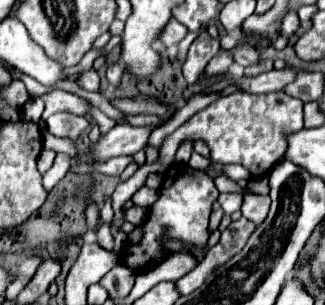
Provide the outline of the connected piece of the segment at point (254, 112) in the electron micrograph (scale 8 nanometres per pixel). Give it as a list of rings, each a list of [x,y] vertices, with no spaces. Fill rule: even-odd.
[[[234,92],[230,96],[222,96],[208,108],[196,112],[186,124],[182,124],[172,136],[168,136],[160,148],[160,158],[154,164],[144,164],[138,168],[138,172],[126,180],[120,182],[112,194],[112,208],[114,208],[114,220],[112,220],[112,238],[114,238],[114,254],[122,254],[122,250],[128,244],[128,236],[122,232],[122,226],[126,224],[124,218],[124,204],[132,198],[132,194],[144,184],[146,176],[150,172],[164,172],[172,162],[174,154],[182,140],[202,138],[210,148],[210,158],[220,164],[242,164],[248,168],[254,176],[262,176],[268,172],[286,152],[286,132],[298,132],[304,128],[304,114],[302,114],[304,102],[286,96],[286,92],[268,92],[268,94],[250,94],[250,92]]]

